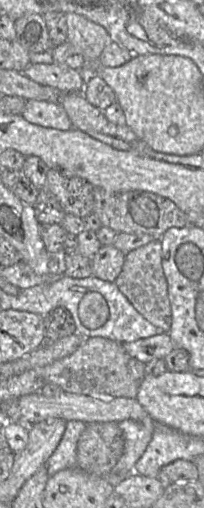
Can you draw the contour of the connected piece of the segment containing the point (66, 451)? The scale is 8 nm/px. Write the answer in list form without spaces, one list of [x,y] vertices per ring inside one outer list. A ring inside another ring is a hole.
[[[67,421],[60,443],[46,462],[49,476],[54,475],[60,470],[76,467],[77,444],[86,425],[80,421]]]

